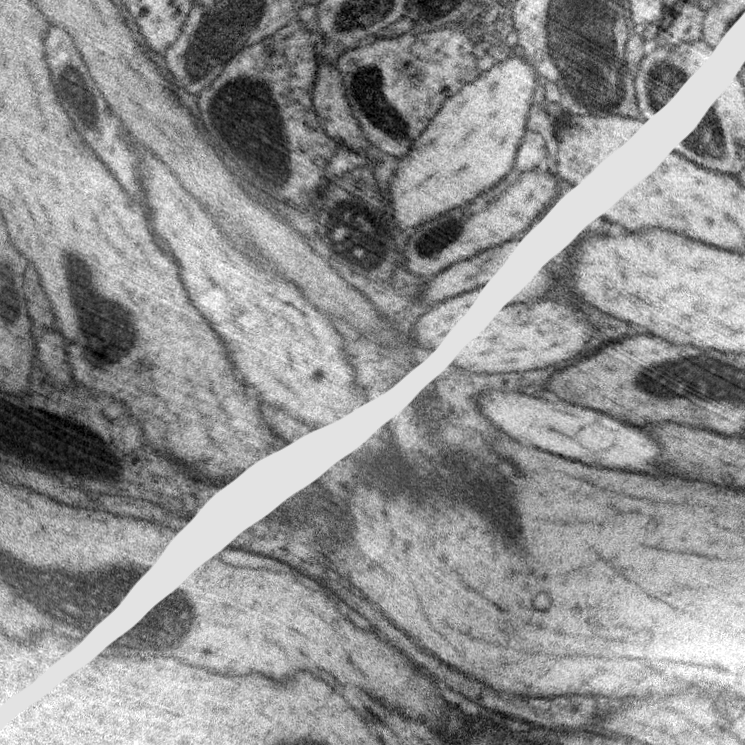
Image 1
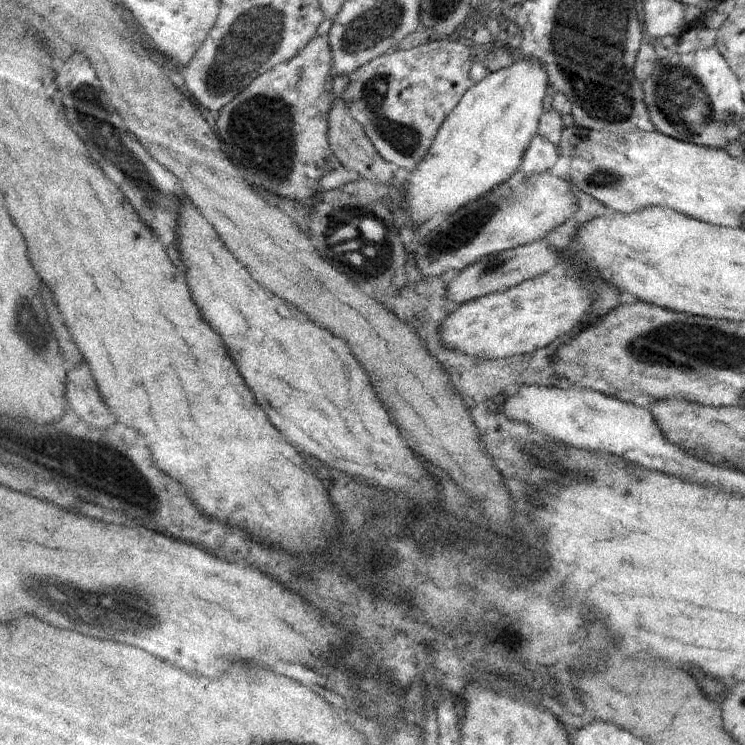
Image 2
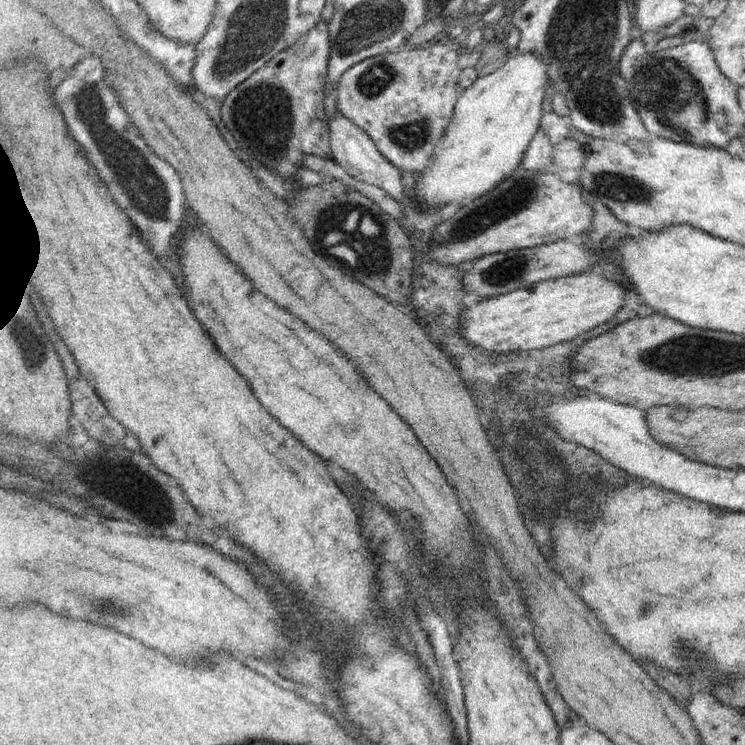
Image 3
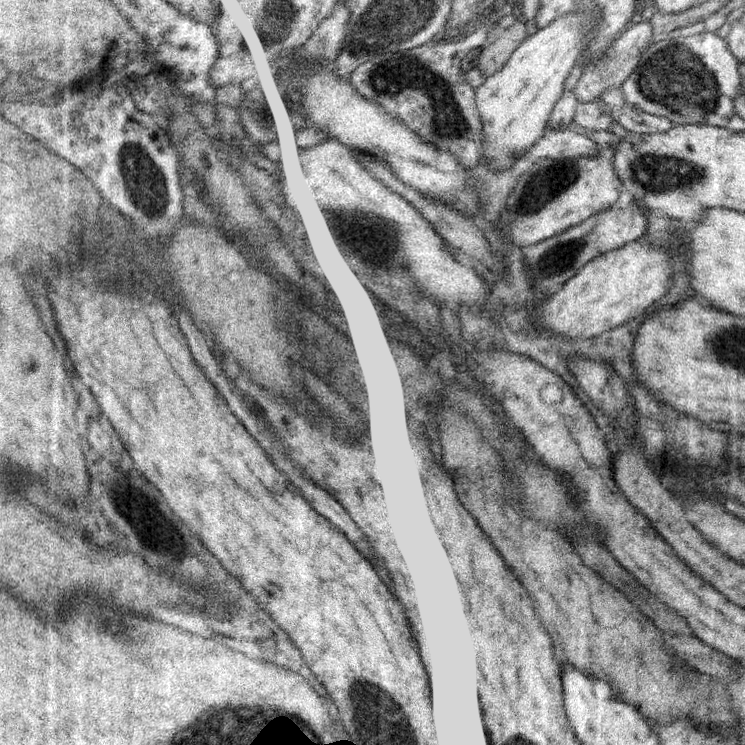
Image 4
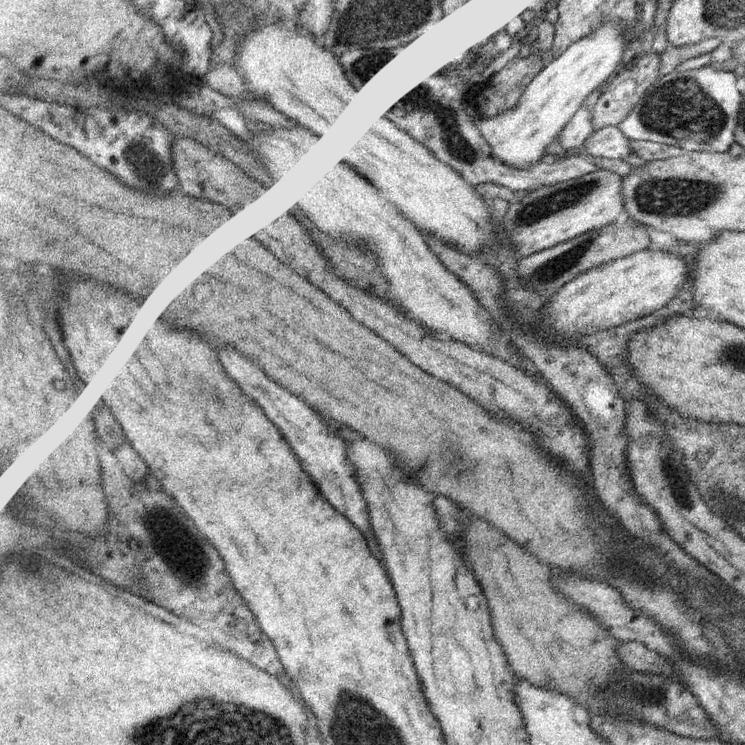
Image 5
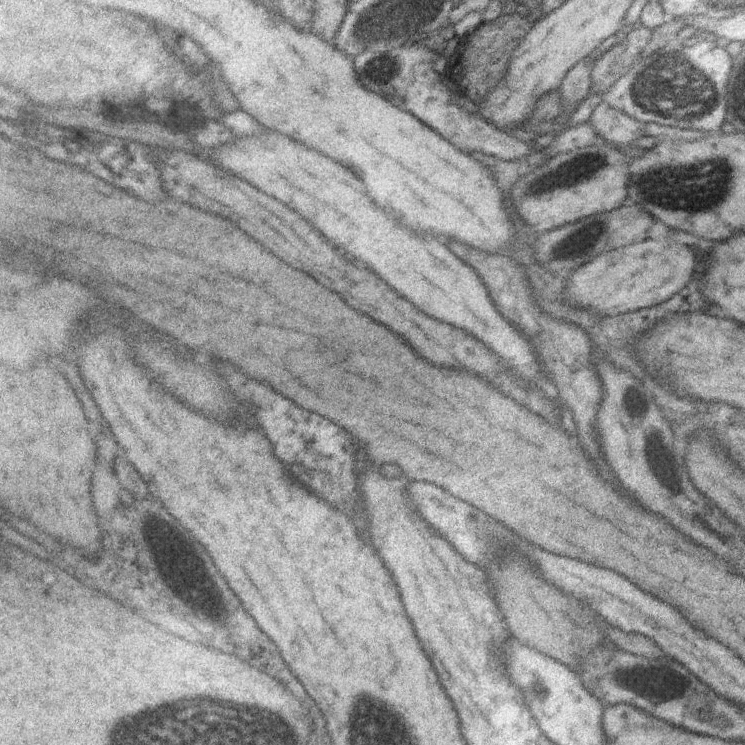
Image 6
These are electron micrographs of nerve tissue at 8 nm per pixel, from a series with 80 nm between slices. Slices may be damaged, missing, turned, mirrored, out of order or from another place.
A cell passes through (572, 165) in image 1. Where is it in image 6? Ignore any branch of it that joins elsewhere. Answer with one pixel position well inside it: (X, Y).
(723, 186)

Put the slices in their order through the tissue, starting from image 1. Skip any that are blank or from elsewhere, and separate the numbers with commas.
1, 2, 3, 4, 5, 6

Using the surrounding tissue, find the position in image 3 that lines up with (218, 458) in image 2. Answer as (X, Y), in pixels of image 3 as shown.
(219, 450)

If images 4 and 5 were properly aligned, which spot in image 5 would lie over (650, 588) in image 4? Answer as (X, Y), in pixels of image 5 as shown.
(626, 601)

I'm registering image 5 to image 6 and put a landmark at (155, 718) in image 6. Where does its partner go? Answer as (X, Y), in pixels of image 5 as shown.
(157, 716)

